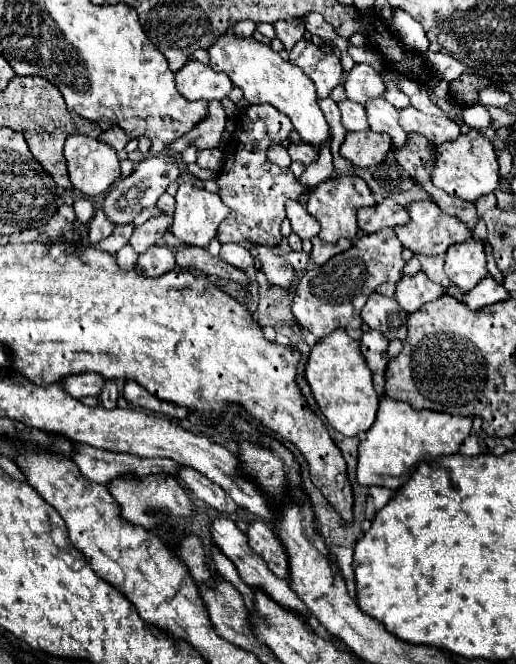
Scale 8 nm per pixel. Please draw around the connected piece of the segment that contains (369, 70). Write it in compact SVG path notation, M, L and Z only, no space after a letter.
M365 63L355 65L347 73L347 79L345 79L343 87L345 87L347 97L355 103L361 103L361 105L369 103L371 99L383 97L385 89L387 89L381 75L371 65L365 65Z

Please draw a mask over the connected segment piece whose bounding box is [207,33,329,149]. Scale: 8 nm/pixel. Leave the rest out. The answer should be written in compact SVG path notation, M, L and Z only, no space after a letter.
M223 33L219 41L215 41L209 49L209 65L215 71L225 71L231 83L243 89L245 101L249 105L269 103L279 111L287 113L293 121L295 131L303 137L303 141L315 145L317 149L329 139L329 125L323 117L323 111L317 105L317 93L313 81L297 67L281 59L269 45L255 41L253 37L237 37L235 33Z

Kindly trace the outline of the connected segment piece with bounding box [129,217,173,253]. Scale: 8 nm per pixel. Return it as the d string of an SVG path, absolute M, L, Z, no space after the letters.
M153 217L147 223L135 227L133 235L131 235L131 245L137 253L145 253L149 247L157 245L161 241L161 237L165 235L165 231L171 225L171 217Z

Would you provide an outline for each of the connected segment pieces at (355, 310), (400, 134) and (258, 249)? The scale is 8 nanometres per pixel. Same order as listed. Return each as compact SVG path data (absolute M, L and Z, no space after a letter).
M383 229L379 233L363 235L357 239L351 249L335 255L325 265L309 269L299 285L293 299L293 315L297 323L311 331L317 339L333 333L335 329L345 329L355 341L361 339L361 309L367 303L367 297L377 289L377 285L391 281L397 283L403 275L405 261L401 259L403 245L395 237L393 229Z
M385 99L371 101L371 105L365 105L369 127L377 133L387 133L391 137L391 149L401 149L407 143L407 133L399 125L399 111Z
M253 245L253 255L261 261L263 271L267 275L267 279L273 285L279 285L283 289L289 289L293 285L293 277L295 277L295 269L281 257L277 255L273 249L263 247L263 245Z

